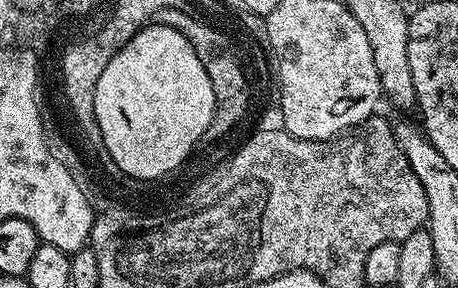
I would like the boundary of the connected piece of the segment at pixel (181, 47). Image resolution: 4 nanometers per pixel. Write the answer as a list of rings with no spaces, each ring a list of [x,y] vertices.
[[[150,23],[139,30],[138,34],[112,57],[111,62],[101,72],[100,81],[96,83],[95,123],[101,137],[101,148],[108,151],[108,155],[115,161],[115,165],[120,167],[120,171],[127,178],[135,177],[138,181],[152,181],[151,183],[154,183],[159,179],[165,178],[174,168],[185,166],[188,161],[186,156],[193,151],[194,144],[198,145],[201,142],[208,123],[212,122],[214,110],[212,82],[208,80],[208,71],[204,71],[204,63],[200,63],[200,58],[196,56],[196,51],[192,51],[192,43],[188,43],[188,39],[184,39],[184,35],[180,35],[180,31],[161,23]]]

